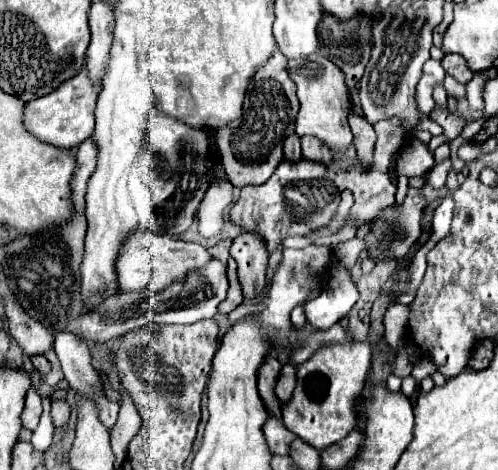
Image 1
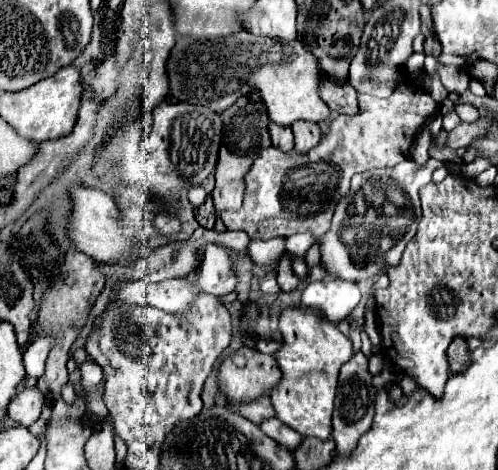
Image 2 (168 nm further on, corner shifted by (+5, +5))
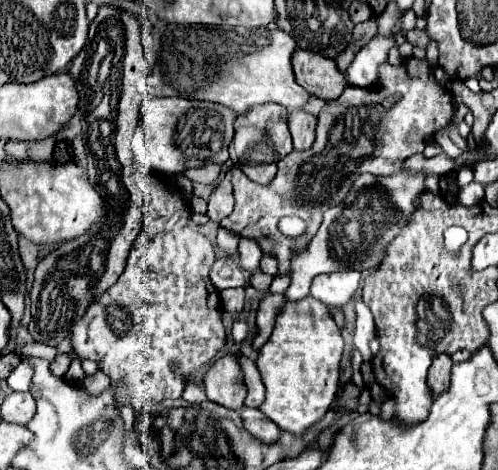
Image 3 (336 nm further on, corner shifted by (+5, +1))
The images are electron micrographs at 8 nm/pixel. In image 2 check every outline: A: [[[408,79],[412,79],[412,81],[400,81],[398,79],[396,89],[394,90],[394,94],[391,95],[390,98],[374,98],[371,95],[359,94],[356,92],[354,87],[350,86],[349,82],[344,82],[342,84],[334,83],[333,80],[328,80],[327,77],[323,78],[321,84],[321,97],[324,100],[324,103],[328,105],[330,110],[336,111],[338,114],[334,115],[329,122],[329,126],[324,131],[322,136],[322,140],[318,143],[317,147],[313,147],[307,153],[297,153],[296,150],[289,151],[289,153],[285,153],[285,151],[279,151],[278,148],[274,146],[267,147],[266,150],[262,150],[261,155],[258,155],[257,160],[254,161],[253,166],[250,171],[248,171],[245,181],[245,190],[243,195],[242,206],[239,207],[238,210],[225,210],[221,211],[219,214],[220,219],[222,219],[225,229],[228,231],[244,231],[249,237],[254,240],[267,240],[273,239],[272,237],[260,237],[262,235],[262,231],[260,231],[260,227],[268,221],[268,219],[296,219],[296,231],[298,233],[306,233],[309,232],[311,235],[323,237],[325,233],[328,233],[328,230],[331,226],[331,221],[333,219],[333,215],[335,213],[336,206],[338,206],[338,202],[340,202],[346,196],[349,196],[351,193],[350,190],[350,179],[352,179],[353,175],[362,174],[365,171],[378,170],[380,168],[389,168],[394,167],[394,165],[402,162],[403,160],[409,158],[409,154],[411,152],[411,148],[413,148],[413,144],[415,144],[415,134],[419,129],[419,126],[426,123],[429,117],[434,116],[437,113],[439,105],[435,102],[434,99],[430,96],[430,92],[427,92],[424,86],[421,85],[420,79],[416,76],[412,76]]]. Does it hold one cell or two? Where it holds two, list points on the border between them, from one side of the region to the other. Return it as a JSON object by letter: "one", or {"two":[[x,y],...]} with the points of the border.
{"A":{"two":[[358,93],[358,113],[352,115],[338,114]]}}

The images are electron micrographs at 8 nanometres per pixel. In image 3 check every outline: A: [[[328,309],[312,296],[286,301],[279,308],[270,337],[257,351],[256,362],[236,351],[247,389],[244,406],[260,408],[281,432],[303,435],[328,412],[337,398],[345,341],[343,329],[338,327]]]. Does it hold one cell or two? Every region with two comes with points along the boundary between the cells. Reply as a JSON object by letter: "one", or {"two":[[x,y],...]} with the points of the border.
{"A":{"two":[[255,362],[264,385],[264,396],[259,405],[260,407]]}}

